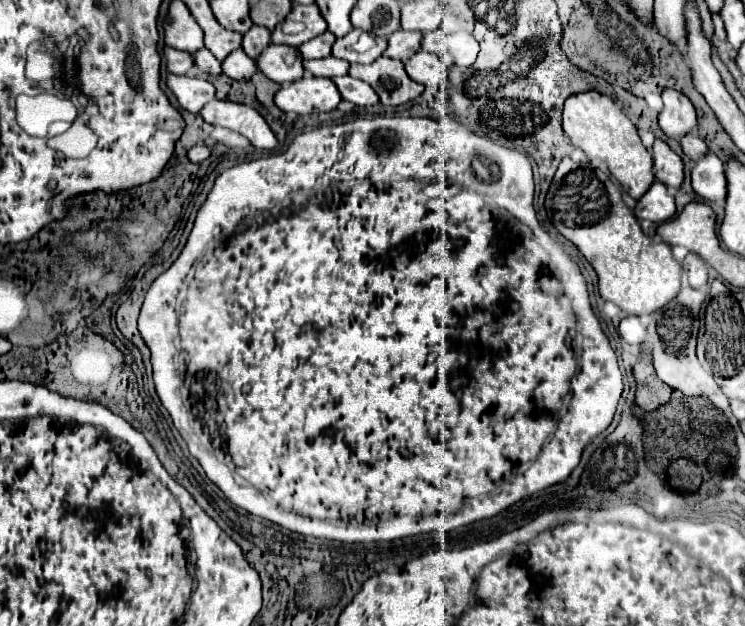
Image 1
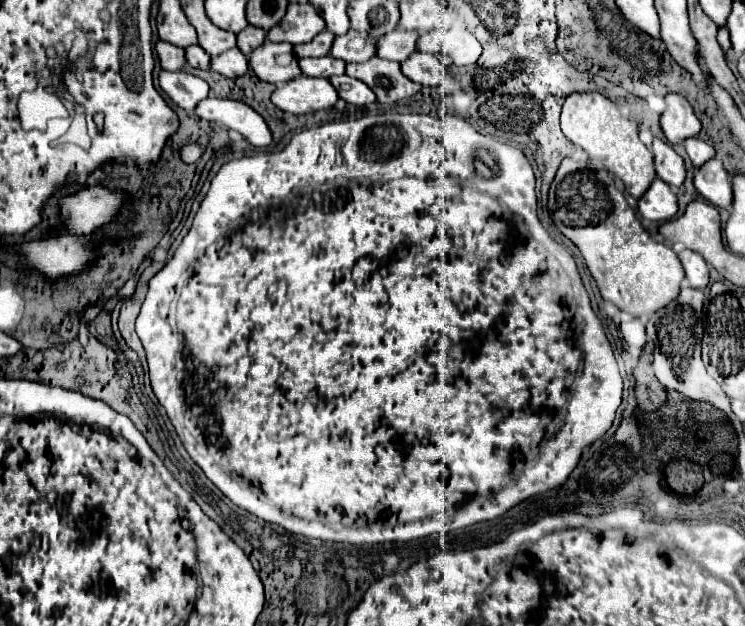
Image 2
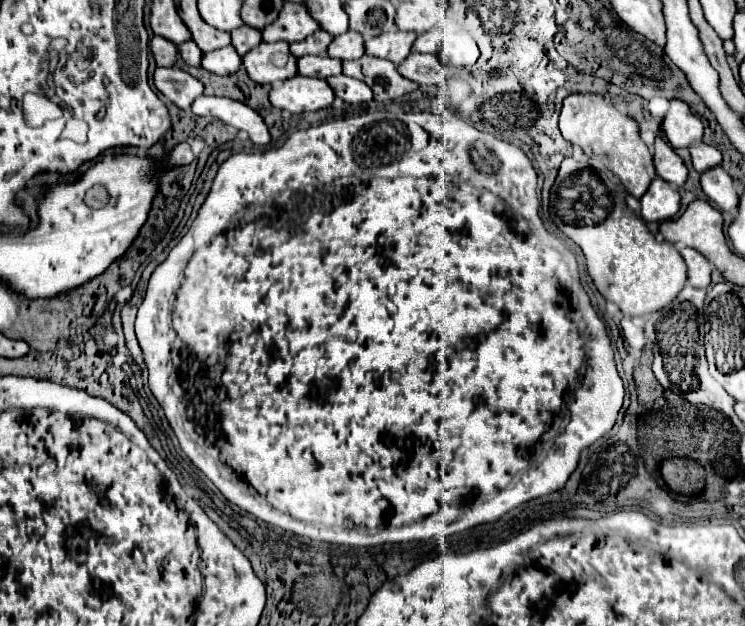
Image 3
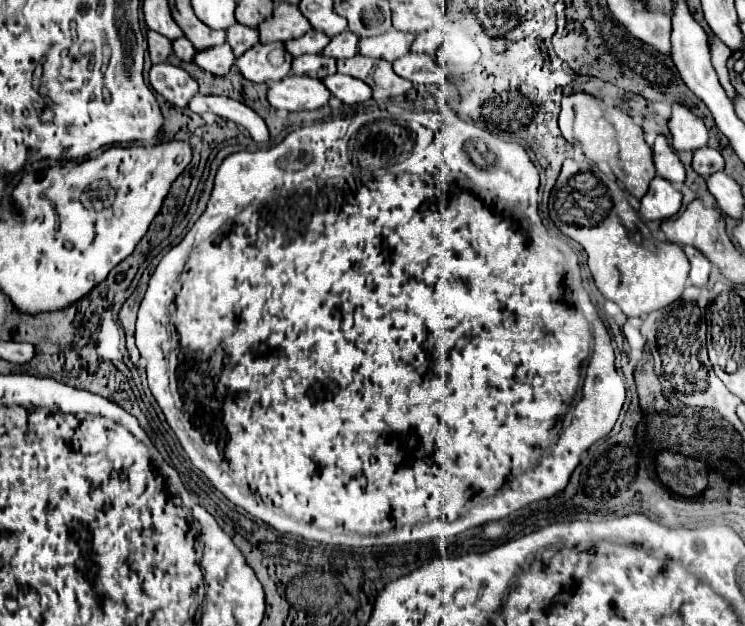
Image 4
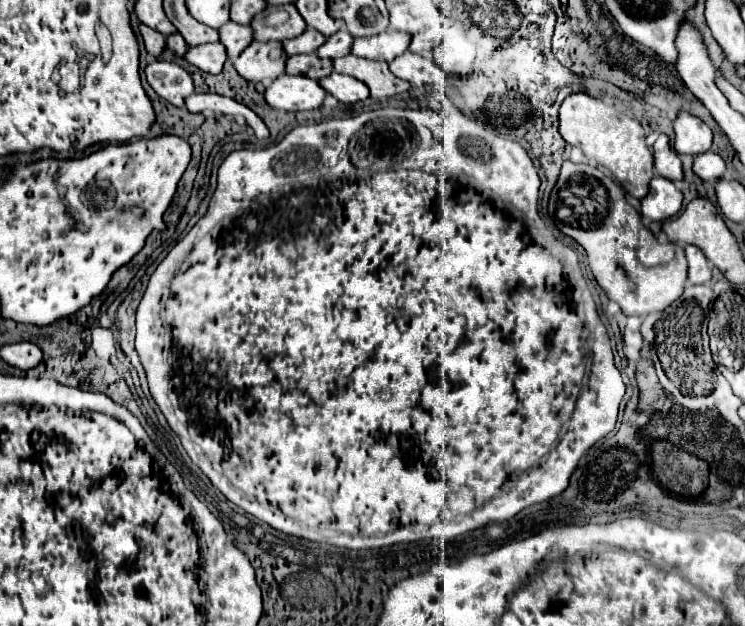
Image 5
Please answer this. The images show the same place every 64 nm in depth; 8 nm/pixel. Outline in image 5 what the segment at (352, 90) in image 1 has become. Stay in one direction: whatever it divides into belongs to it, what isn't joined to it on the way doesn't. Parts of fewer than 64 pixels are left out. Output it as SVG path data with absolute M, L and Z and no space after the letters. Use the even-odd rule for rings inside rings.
M336 72L326 78L320 78L318 84L328 94L332 94L334 98L338 98L344 104L366 100L370 96L368 88L364 88L364 84L360 84L360 80L352 80L352 76L344 76L344 74L336 74Z

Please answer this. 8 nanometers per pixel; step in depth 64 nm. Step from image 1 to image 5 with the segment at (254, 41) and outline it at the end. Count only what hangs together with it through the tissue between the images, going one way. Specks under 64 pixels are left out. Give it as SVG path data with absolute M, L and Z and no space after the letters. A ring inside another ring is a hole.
M226 22L218 28L220 32L220 42L224 44L226 52L230 58L236 58L252 40L252 28L250 26L240 26L236 22Z

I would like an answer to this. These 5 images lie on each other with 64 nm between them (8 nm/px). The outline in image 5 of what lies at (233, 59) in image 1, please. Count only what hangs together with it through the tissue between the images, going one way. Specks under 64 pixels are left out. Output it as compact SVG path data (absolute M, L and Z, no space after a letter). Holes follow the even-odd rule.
M208 42L208 44L198 44L198 46L188 46L184 60L194 64L196 68L208 72L208 74L218 74L222 72L222 66L226 62L226 48L220 42Z

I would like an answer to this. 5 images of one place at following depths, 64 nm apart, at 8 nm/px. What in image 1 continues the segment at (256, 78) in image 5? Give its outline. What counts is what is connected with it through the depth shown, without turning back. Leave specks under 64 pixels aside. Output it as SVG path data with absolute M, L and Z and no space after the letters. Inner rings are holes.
M270 44L266 46L266 50L256 58L256 66L258 70L268 76L272 82L294 82L298 78L304 76L304 68L302 68L302 58L296 58L297 50L292 46L278 46L278 44ZM282 57L284 60L282 60ZM296 61L296 62L295 62ZM284 62L286 64L284 64ZM289 63L293 63L288 66Z

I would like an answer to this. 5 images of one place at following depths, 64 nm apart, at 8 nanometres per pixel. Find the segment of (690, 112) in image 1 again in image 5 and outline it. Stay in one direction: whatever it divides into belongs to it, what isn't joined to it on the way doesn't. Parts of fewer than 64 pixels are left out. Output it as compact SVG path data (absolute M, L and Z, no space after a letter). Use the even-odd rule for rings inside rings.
M682 112L674 122L674 132L674 148L678 154L698 156L702 152L708 152L712 146L712 130L696 116Z

